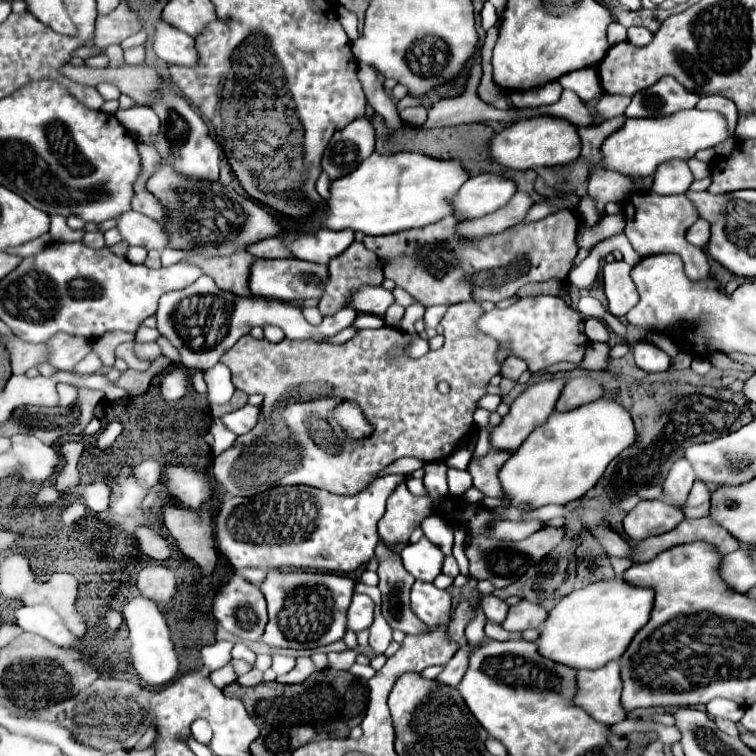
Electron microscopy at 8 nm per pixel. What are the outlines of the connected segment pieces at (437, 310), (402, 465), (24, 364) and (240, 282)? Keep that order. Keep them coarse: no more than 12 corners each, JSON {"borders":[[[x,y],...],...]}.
{"borders":[[[435,305],[427,308],[425,326],[437,326],[447,305]],[[399,458],[379,472],[387,474],[407,474],[423,468],[425,462],[417,458]],[[5,338],[13,374],[45,364],[49,348]],[[191,256],[221,290],[249,296],[247,278],[253,256]]]}

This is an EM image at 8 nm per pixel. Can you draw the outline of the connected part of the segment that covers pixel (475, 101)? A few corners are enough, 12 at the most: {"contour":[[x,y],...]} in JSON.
{"contour":[[475,57],[467,90],[429,108],[417,130],[495,120],[497,108],[477,96],[482,58]]}

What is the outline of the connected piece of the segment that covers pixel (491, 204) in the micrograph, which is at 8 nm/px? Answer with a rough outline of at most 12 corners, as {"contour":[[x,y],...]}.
{"contour":[[499,174],[469,178],[449,198],[473,220],[499,210],[517,188]]}

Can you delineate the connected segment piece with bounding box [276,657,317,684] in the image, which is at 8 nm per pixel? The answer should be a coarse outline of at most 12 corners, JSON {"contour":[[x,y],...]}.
{"contour":[[309,657],[296,660],[297,666],[276,681],[299,684],[317,671]]}

